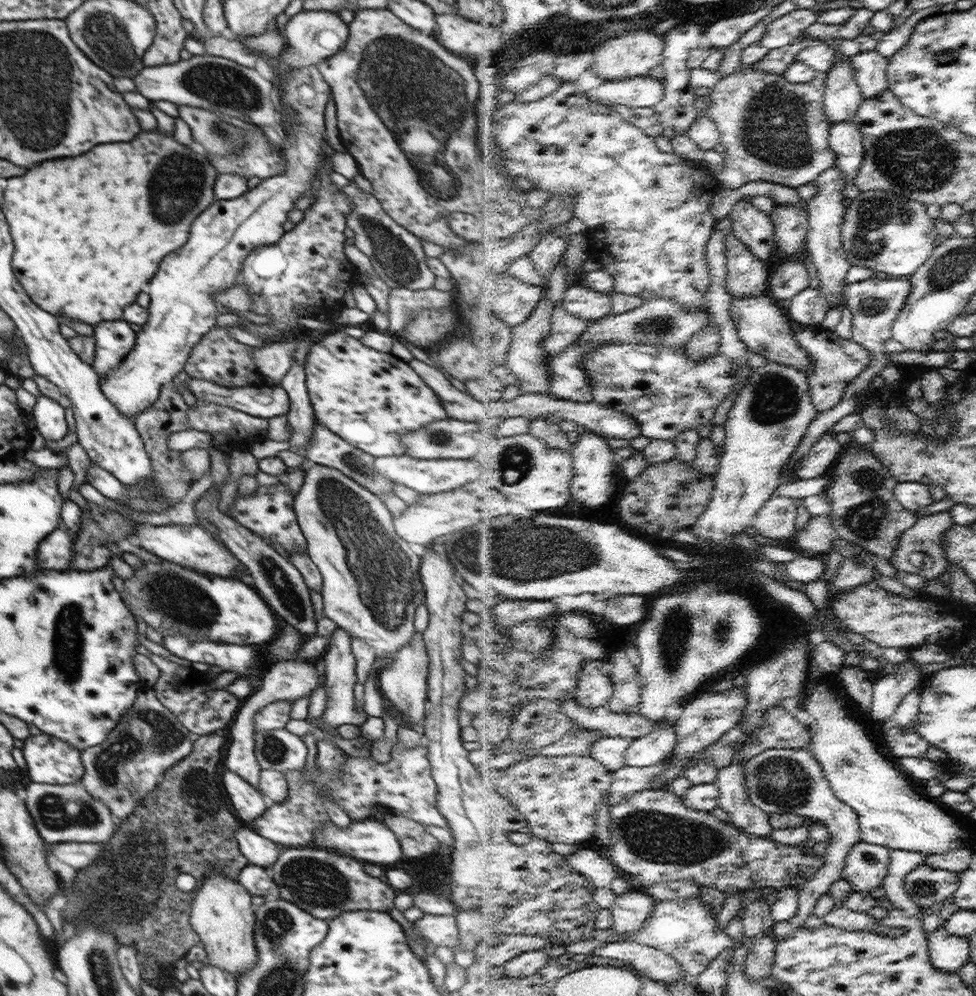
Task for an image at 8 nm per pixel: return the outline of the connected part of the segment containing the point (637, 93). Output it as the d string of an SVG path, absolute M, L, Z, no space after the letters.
M652 76L605 82L586 92L589 98L608 107L656 107L667 96L664 79Z

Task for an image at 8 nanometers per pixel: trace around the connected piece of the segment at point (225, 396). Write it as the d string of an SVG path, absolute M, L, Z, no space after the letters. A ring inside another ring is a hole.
M190 377L188 392L192 392L196 400L220 404L263 419L280 416L290 410L290 398L280 385L228 388L209 380Z

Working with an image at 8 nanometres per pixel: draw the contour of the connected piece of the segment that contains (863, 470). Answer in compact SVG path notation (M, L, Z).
M856 442L845 448L832 474L834 479L826 494L832 502L831 518L841 537L891 562L904 532L914 528L920 520L898 500L896 489L901 482L876 455L863 450Z

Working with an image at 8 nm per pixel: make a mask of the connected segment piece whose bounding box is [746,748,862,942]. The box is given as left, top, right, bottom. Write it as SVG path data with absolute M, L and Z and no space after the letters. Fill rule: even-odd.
M772 749L762 752L746 764L746 778L752 802L768 814L802 814L810 823L824 824L831 833L831 842L826 852L826 865L810 878L800 892L800 913L790 922L778 923L775 927L777 942L793 936L807 925L808 918L817 910L820 898L830 893L836 881L843 878L846 864L853 848L862 842L862 826L856 809L844 802L828 780L823 764L811 749Z

